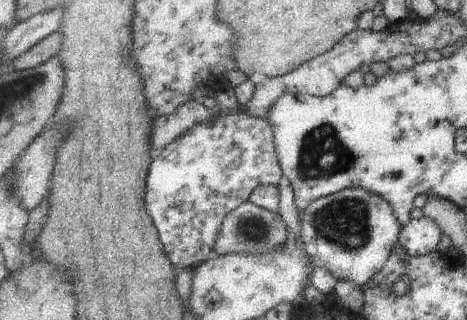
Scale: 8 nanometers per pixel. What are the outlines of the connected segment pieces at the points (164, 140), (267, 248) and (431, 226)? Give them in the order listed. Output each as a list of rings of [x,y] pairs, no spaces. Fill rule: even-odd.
[[[191,101],[184,104],[176,113],[169,116],[155,118],[155,124],[151,125],[150,145],[156,153],[171,144],[181,135],[185,135],[198,124],[211,123],[222,114],[222,108],[215,105],[212,108],[203,106],[203,103]]]
[[[250,200],[232,210],[223,221],[222,230],[214,244],[217,256],[241,253],[264,255],[278,250],[287,242],[287,225],[279,213],[261,208]]]
[[[427,215],[419,219],[411,219],[409,224],[402,227],[400,242],[408,253],[414,257],[428,255],[437,250],[443,238],[439,225]]]

